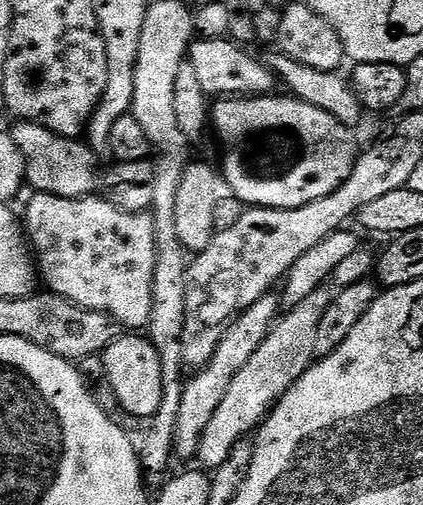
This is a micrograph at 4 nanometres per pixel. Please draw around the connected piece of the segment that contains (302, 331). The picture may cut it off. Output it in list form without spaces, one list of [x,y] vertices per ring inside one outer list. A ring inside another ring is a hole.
[[[323,285],[304,297],[300,305],[289,308],[285,312],[287,315],[283,314],[274,323],[264,345],[260,345],[260,349],[248,357],[248,365],[244,365],[244,369],[232,377],[232,385],[228,393],[224,393],[224,401],[220,401],[212,421],[208,421],[208,429],[204,429],[204,437],[200,437],[196,459],[203,463],[199,463],[203,468],[217,469],[224,465],[234,446],[255,429],[261,428],[274,404],[312,366],[316,359],[316,333],[320,330],[320,320],[324,318],[331,298],[331,288]]]

